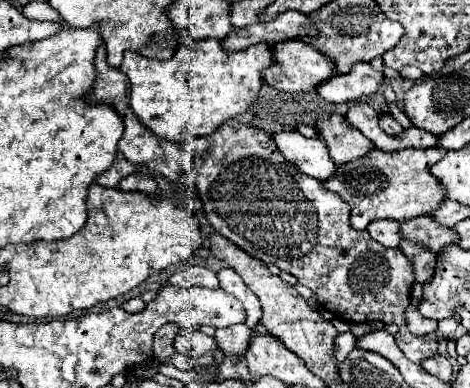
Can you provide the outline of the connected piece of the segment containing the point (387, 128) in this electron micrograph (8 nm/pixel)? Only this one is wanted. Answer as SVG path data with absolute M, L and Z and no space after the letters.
M391 115L383 117L383 119L379 121L379 125L383 127L385 133L389 133L389 135L393 135L393 137L401 137L401 133L403 133L403 127L401 127L401 125L395 121L395 117L391 117Z

